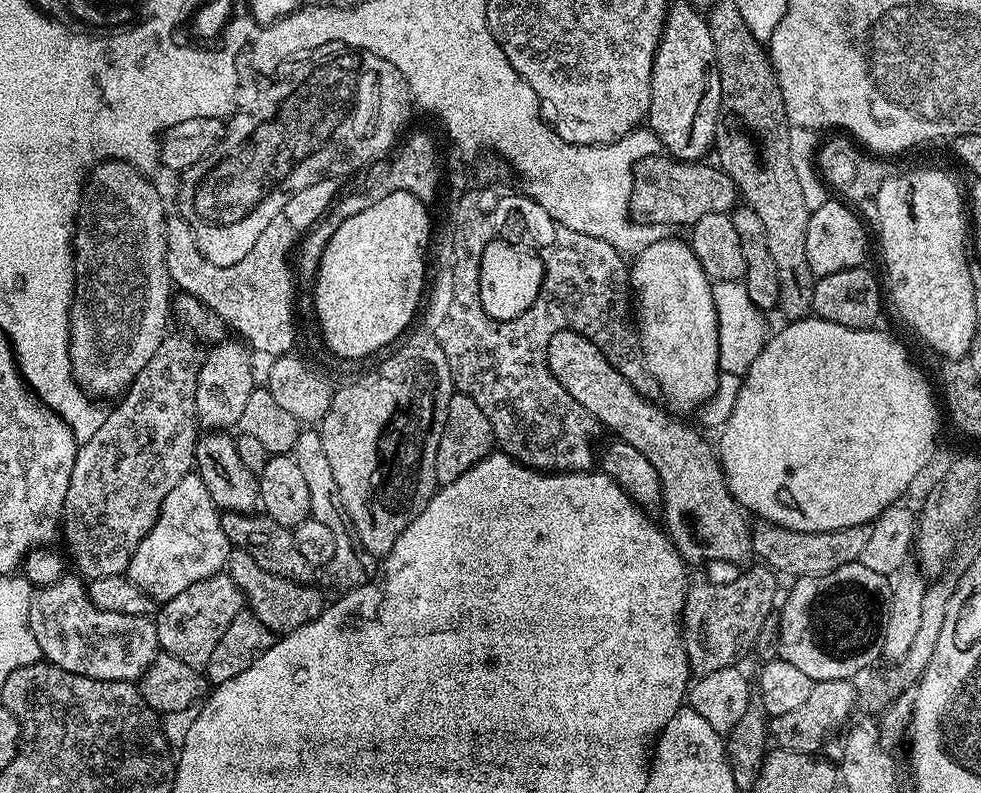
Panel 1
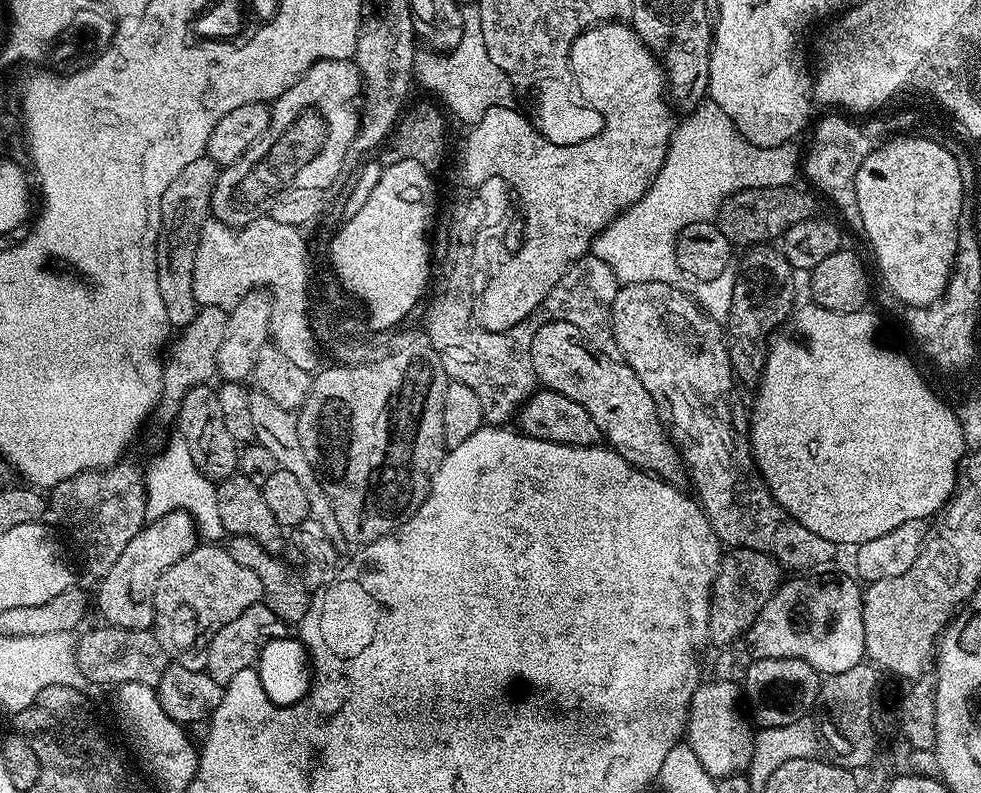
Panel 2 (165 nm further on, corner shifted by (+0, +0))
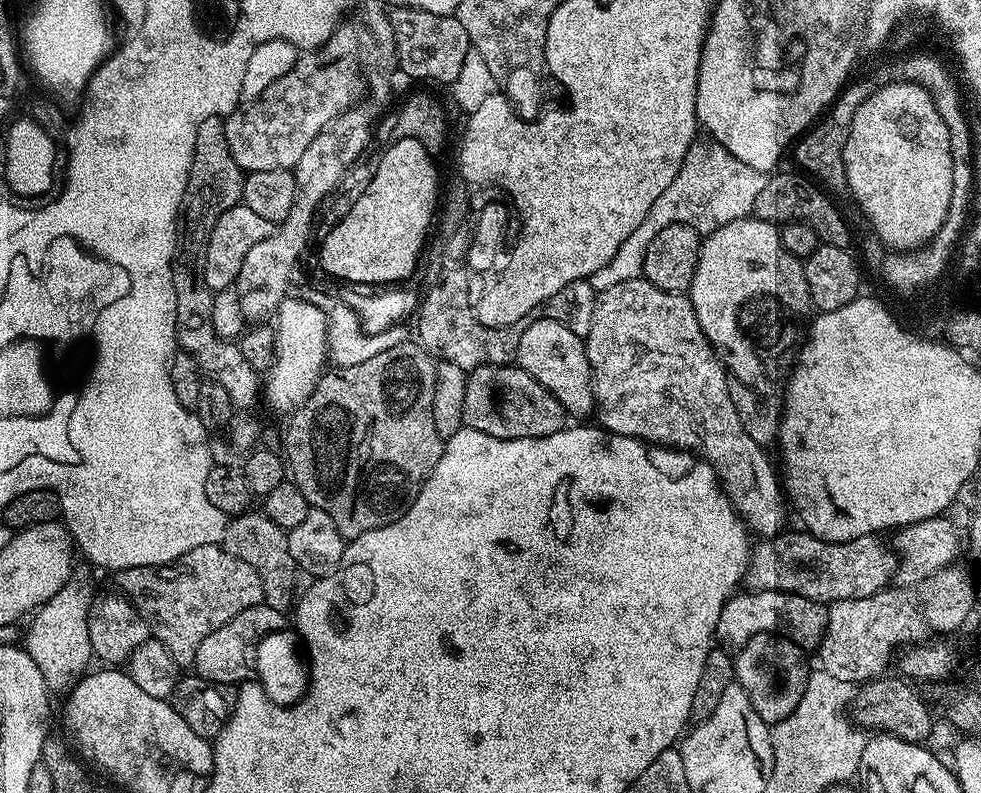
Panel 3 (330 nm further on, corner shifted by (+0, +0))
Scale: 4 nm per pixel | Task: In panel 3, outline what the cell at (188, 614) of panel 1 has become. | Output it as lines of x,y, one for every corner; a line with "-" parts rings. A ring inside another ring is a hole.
220,544
198,546
172,564
159,564
157,568
121,568
115,576
115,587
148,623
149,633
164,643
174,662
181,666
195,661
198,646
202,646
206,634
214,634
218,626
226,626
234,614
242,614
242,610
264,603
258,570
242,562
242,558
234,558
234,554

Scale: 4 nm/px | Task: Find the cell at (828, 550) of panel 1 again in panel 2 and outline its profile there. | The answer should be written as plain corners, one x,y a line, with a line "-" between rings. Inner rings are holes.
634,282
617,287
616,297
612,303
612,336
616,339
617,353
622,357
624,363
629,364
634,370
634,374
638,374
638,378
642,382
642,386
646,386
646,390
652,396
652,401
656,403
660,409
663,419
666,421
667,431
670,433
670,439
676,445
683,467
688,468
688,476
692,479
692,484
696,487
694,491
695,499
698,501
704,513
708,515
710,526
714,530
714,534
720,539
721,545
727,546
729,549
734,548
752,548
755,552
766,554
772,560
780,565
781,569
788,570
793,568
793,573
800,574
803,568
816,568
819,564
828,564
835,558
838,552
838,546
834,542
830,542
826,538
818,538
818,534
813,534
811,530
806,530
806,526
802,526
796,520
788,515
788,511
778,503
772,496
772,491
766,486
766,482
760,476
760,471
756,469
756,459
752,456
752,438
750,435
750,416
746,411
746,404
740,401
740,396
735,392
738,388
737,381
732,375
732,367
730,366
730,358
728,357
728,346
726,343
726,332
717,321
711,320
710,317
700,309
700,305
692,299
687,291
683,292
683,287
675,284
667,284
666,282

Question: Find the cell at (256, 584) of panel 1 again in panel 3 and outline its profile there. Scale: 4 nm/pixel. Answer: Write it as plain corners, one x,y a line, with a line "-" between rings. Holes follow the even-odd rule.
263,511
241,512
240,515
228,520
222,547
230,554
234,554
234,558
242,558
242,562
258,570
258,578
262,578
262,594
265,604
274,606
274,610
282,613
287,613
293,607
294,597
297,595
298,569
294,558
290,558
288,534
285,529
274,526
274,522
270,522
270,518
264,515

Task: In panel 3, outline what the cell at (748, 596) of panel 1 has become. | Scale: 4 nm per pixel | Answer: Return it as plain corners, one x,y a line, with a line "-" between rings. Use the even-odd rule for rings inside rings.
785,530
778,536
769,536
759,541
760,545
751,549
748,558
748,567
744,569
743,583
752,590
763,590
765,592
792,592
795,596
801,596
802,598
810,598
816,600
822,605
830,605
839,600
857,600
858,598
870,598
870,594
878,594
884,591
885,588
889,587
893,583
896,574
896,561
898,559
897,553
892,552
883,544
879,535
873,534
870,536
863,536
857,540
847,540
846,542
830,542
829,540
819,540
816,536
812,535
807,530
799,530
800,532
791,532
791,530

